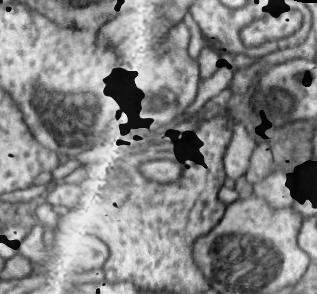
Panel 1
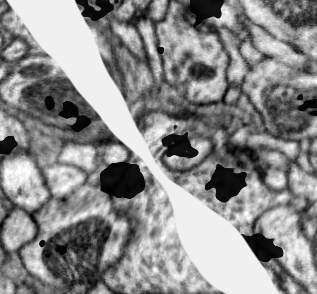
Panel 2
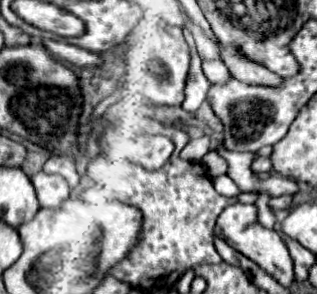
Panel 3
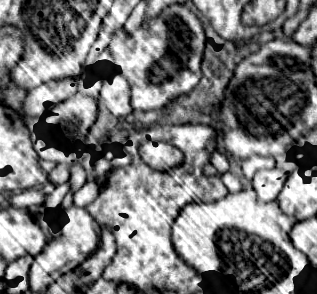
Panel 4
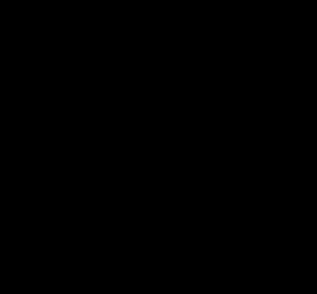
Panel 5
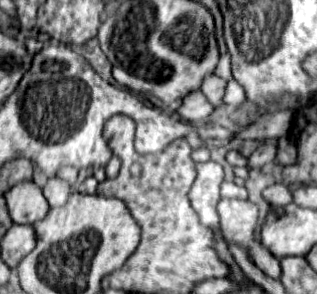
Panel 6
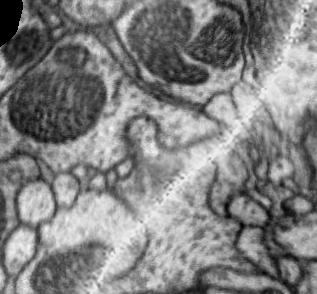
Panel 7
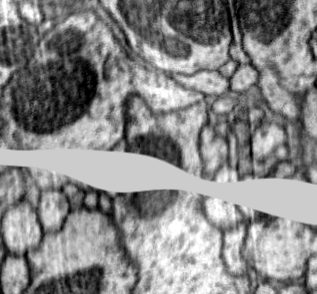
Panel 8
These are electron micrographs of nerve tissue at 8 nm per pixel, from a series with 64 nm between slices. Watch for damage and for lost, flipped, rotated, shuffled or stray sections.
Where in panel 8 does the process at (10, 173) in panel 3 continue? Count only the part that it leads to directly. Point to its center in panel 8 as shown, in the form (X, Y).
(20, 229)

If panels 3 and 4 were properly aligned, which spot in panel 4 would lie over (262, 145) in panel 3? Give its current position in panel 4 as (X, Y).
(56, 158)

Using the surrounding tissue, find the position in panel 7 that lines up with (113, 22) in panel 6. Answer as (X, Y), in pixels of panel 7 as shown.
(139, 17)

